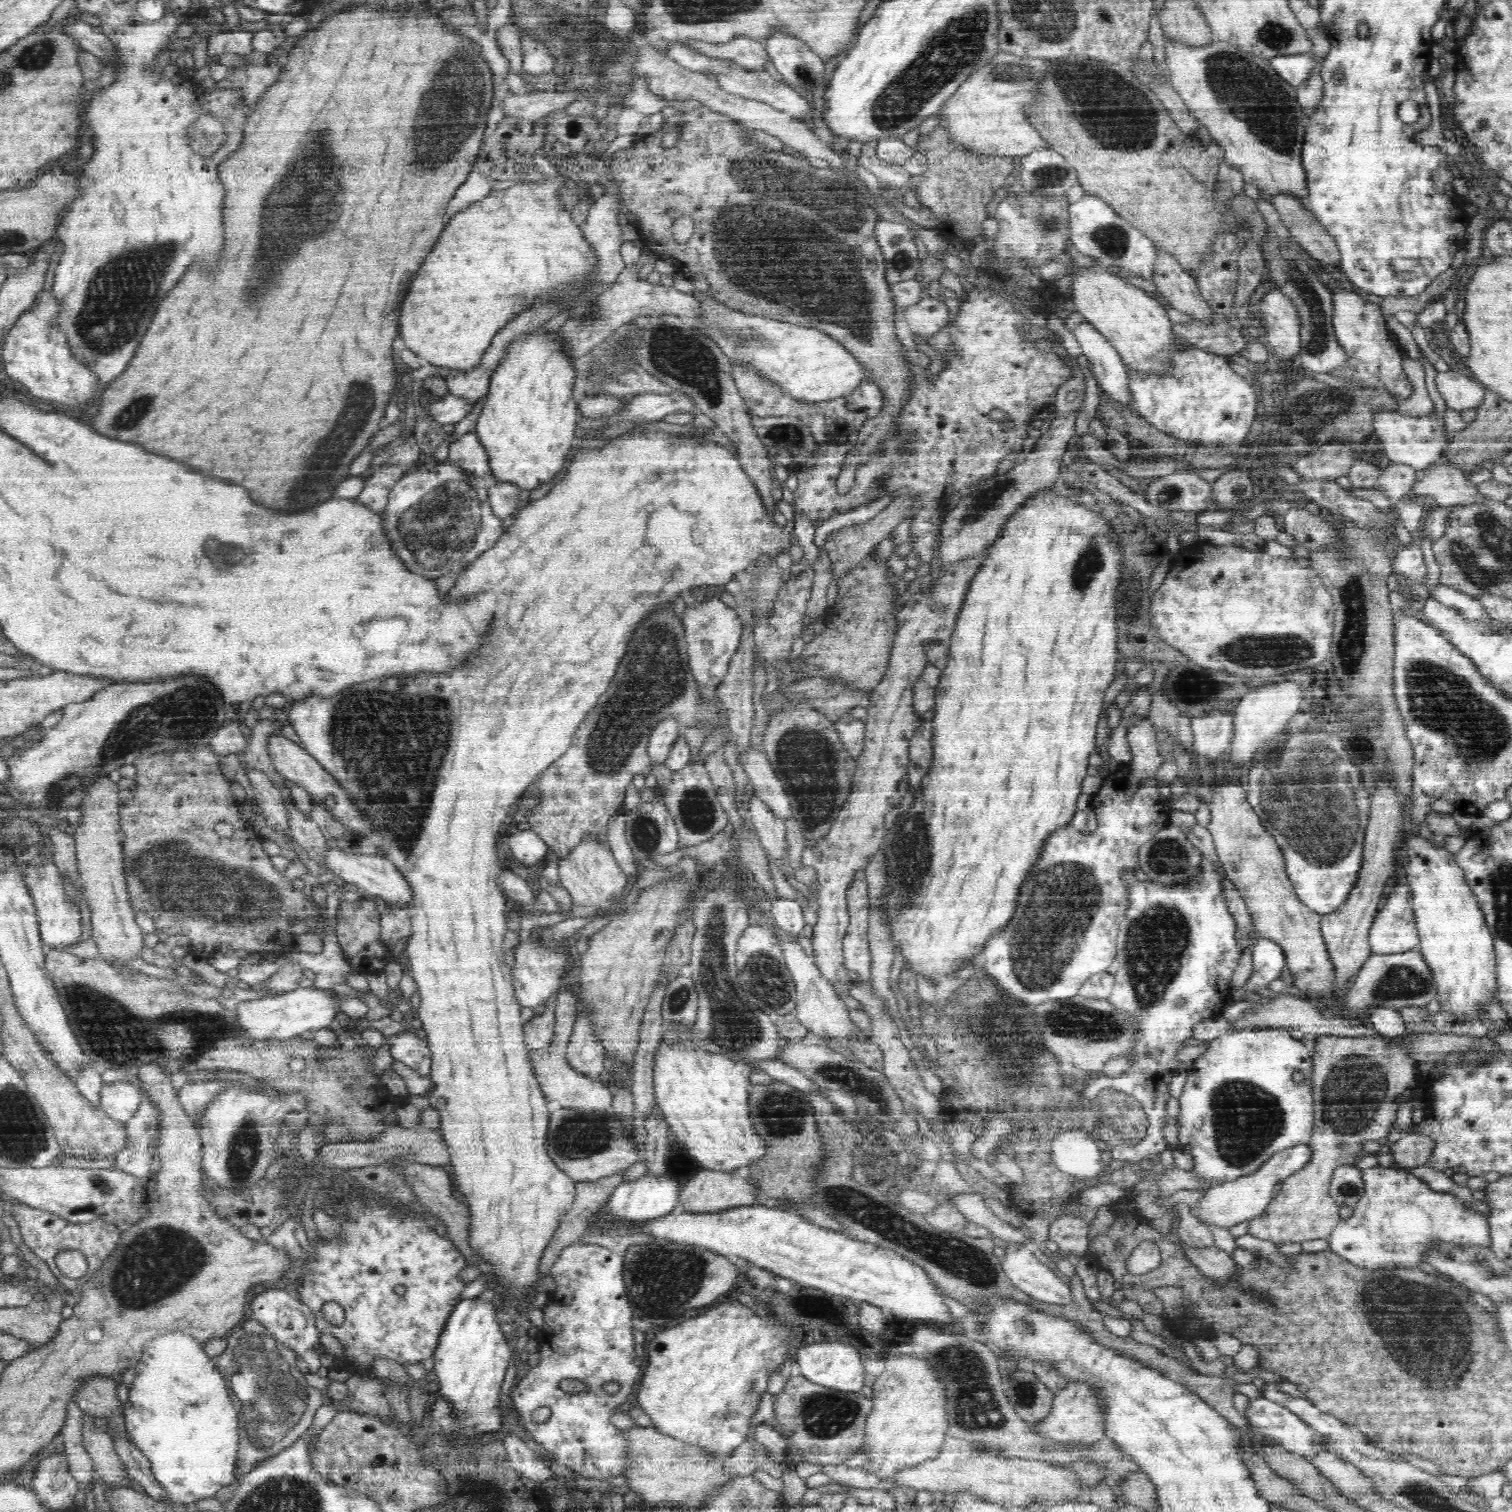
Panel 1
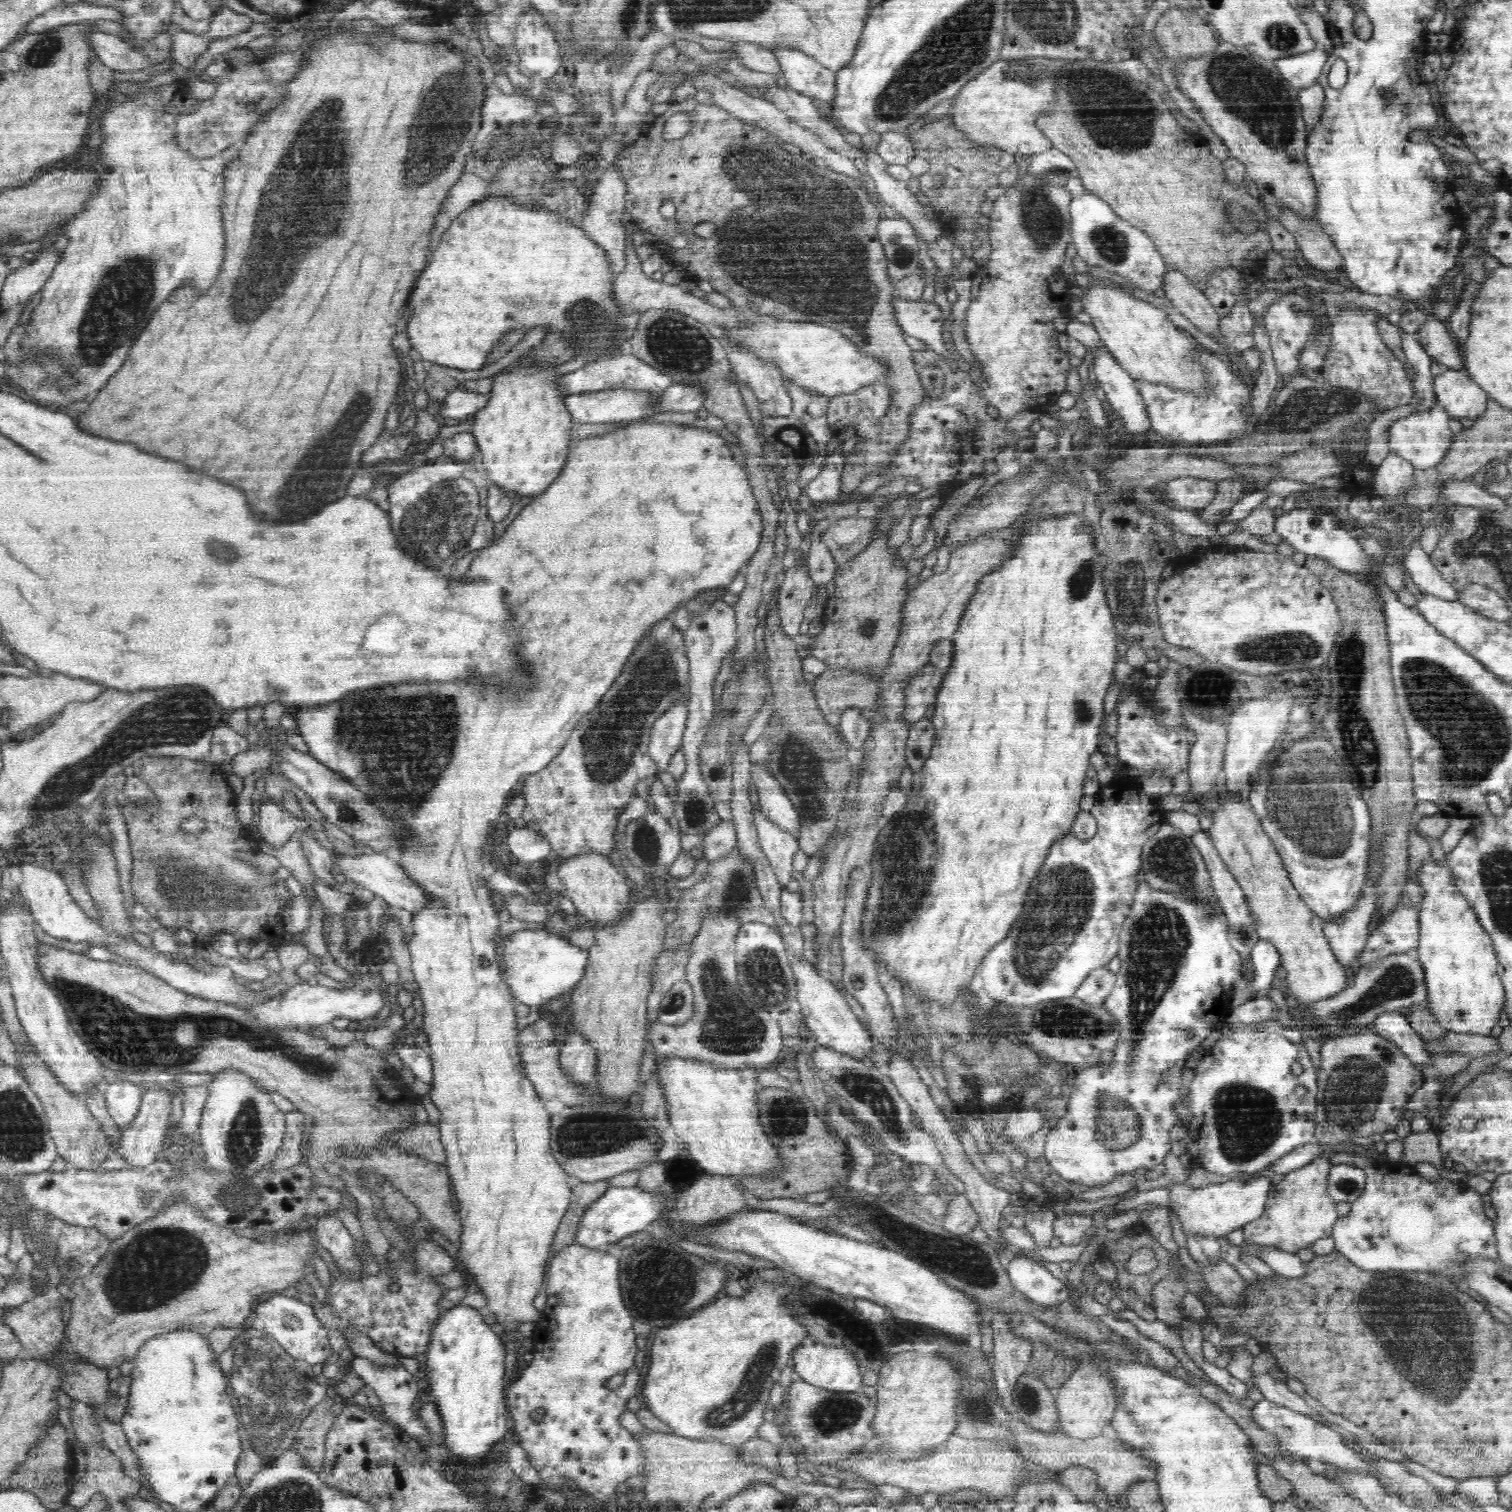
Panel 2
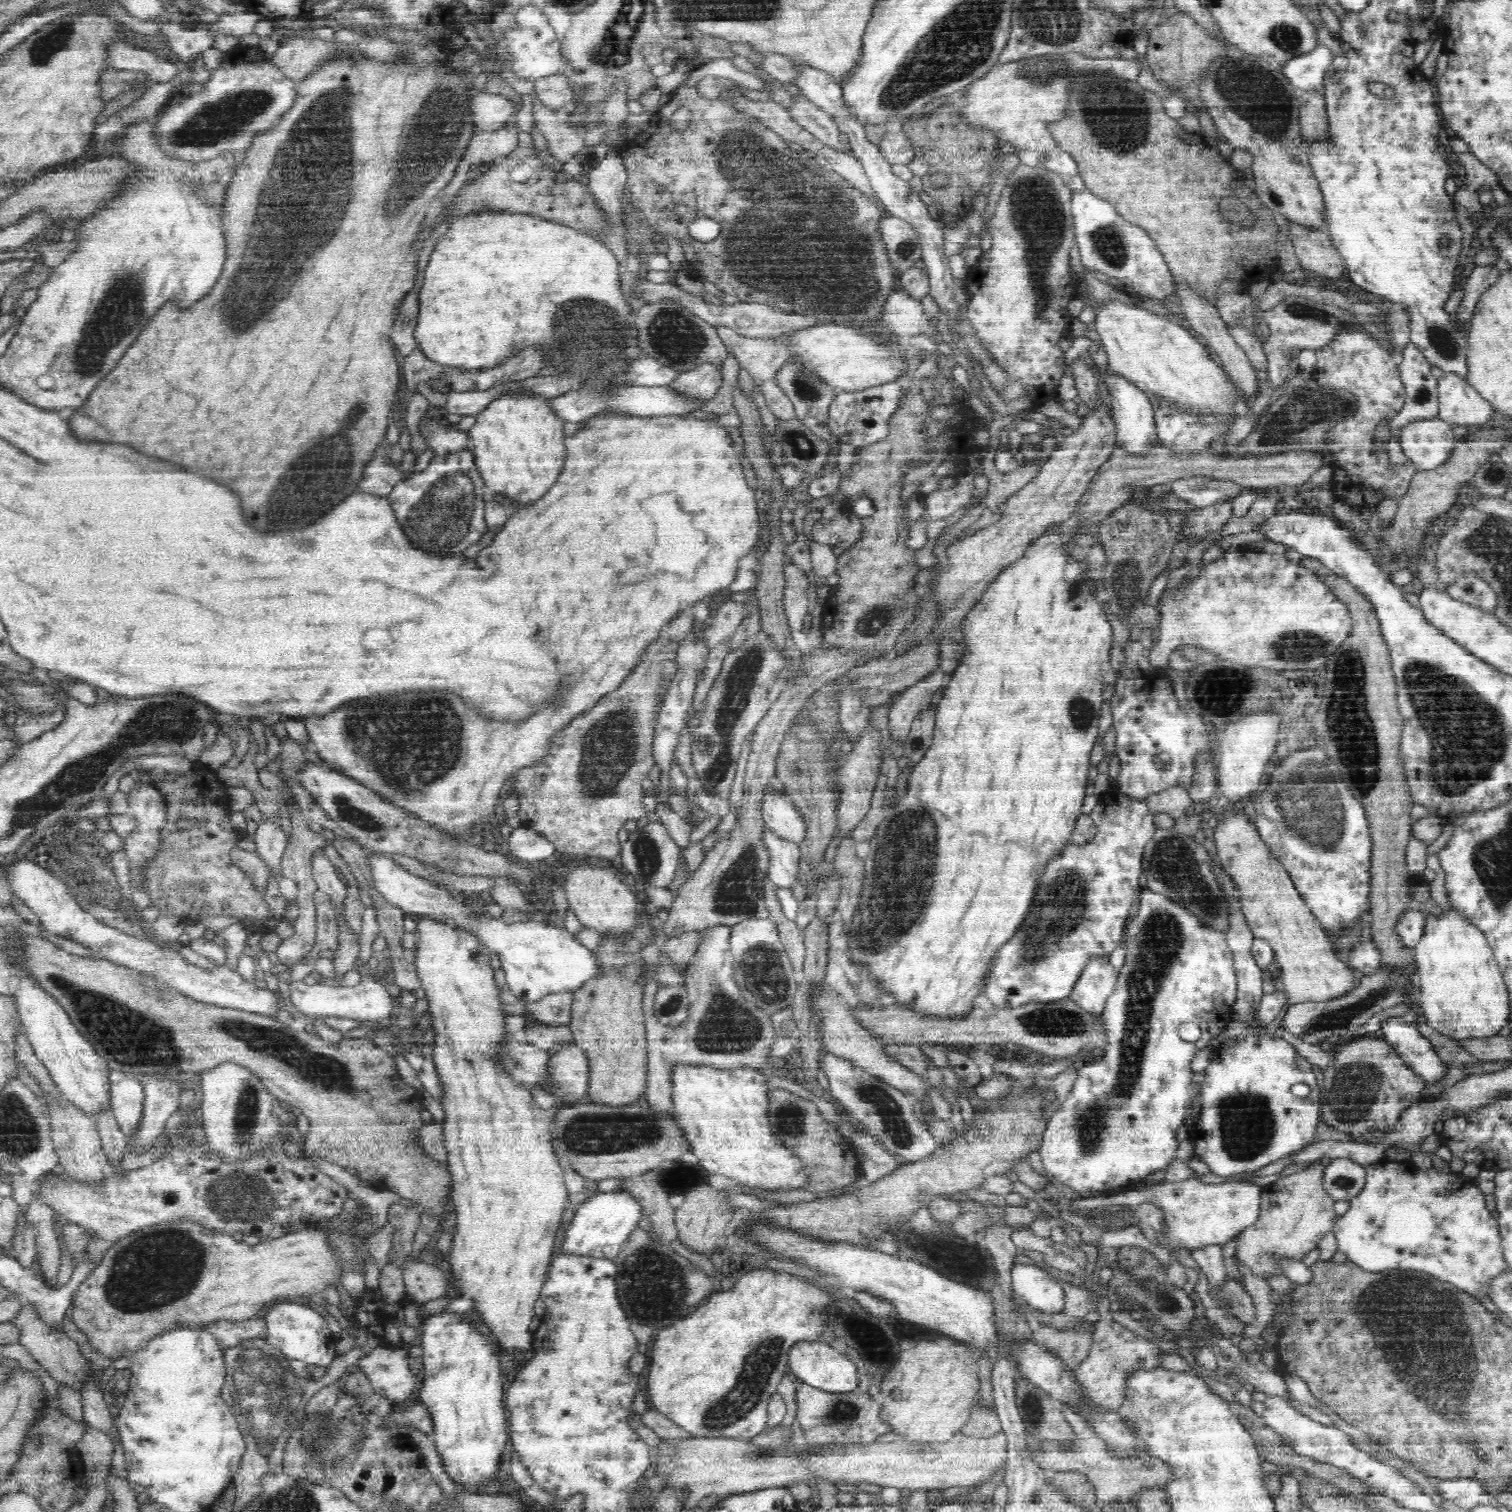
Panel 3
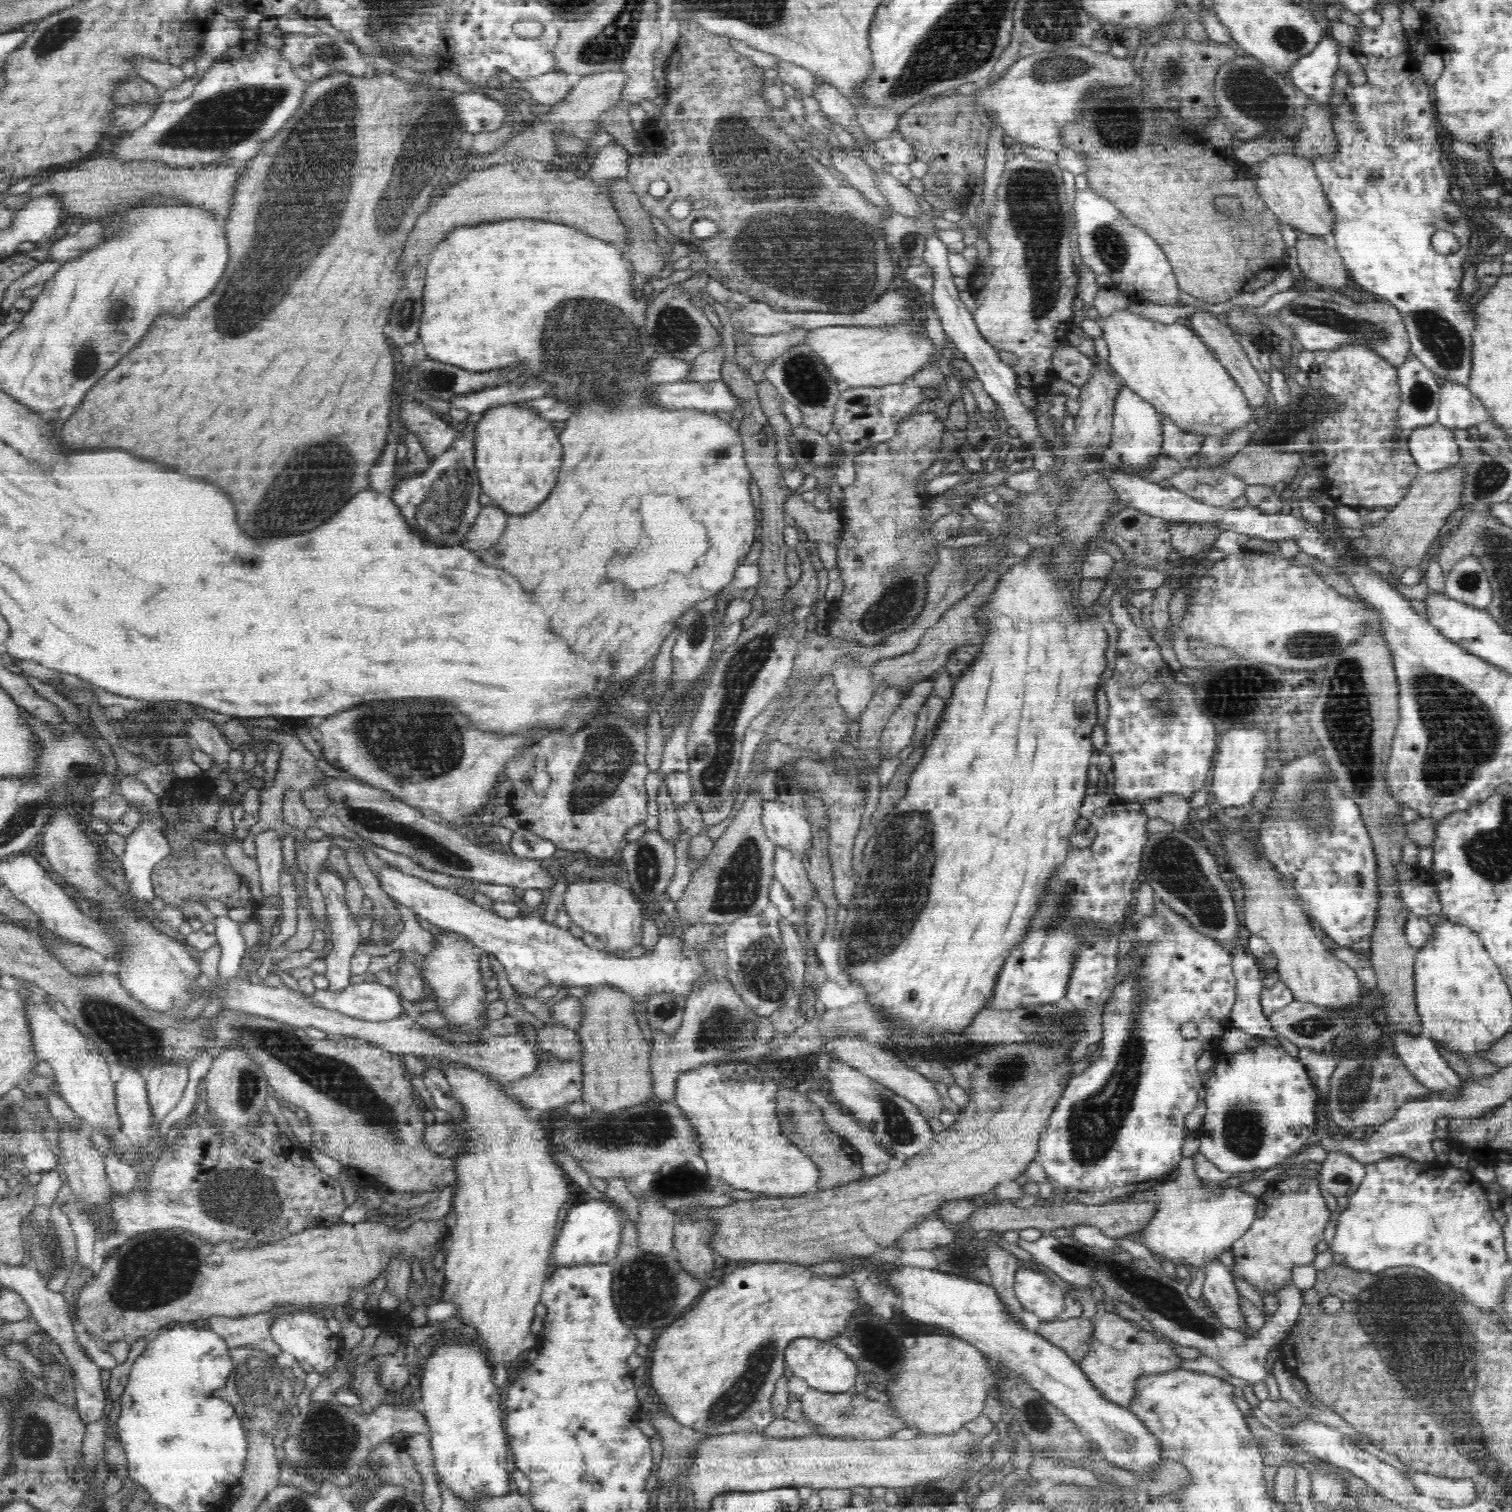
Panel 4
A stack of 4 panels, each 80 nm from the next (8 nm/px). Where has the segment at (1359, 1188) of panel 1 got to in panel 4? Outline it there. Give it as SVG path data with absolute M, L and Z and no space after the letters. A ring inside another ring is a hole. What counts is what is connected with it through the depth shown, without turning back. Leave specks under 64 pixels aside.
M1330 1148L1321 1164L1320 1188L1335 1197L1349 1197L1364 1178L1365 1164L1341 1148Z

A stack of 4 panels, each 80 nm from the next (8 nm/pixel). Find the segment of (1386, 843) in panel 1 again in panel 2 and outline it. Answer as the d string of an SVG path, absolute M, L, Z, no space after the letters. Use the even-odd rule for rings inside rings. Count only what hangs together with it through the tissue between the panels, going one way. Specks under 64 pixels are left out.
M1368 882L1363 897L1347 915L1337 921L1326 921L1323 933L1328 939L1336 958L1345 966L1355 970L1354 960L1364 948L1368 934L1370 916L1374 914L1374 887Z

